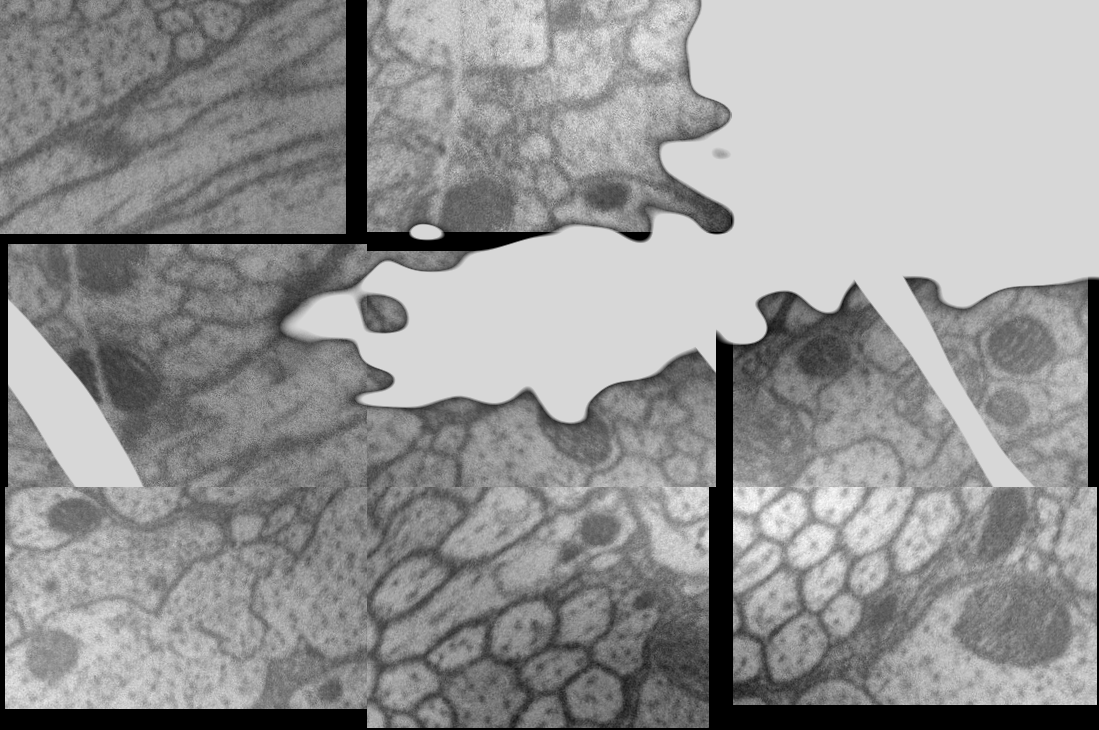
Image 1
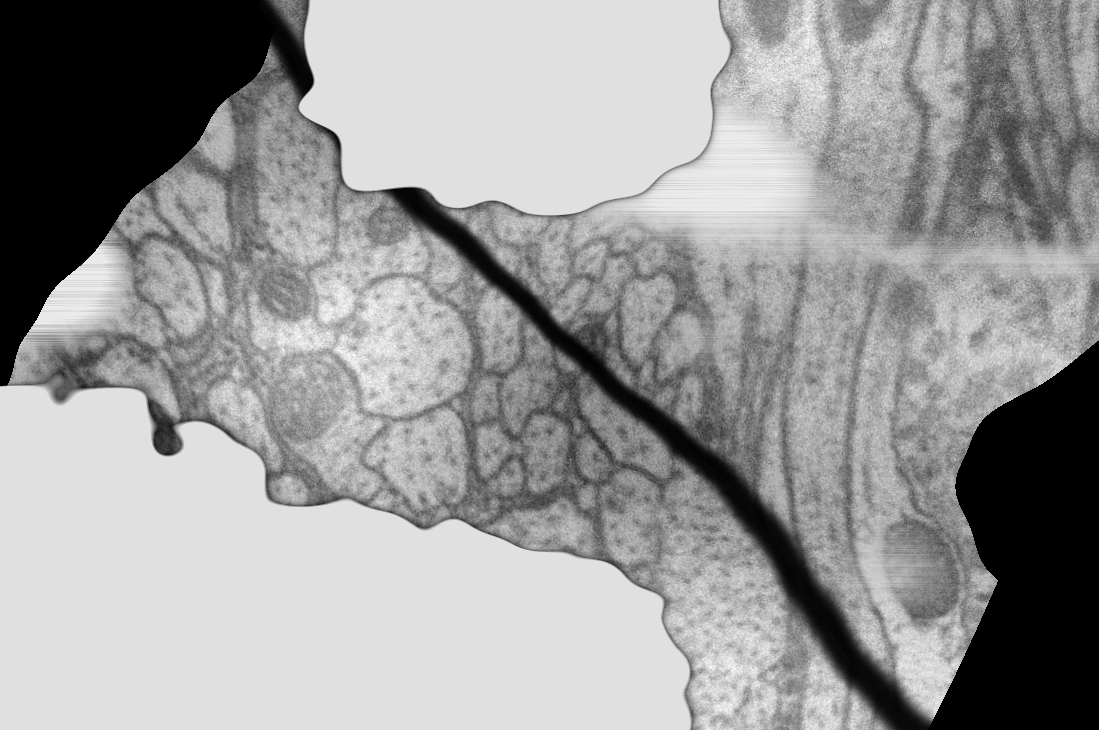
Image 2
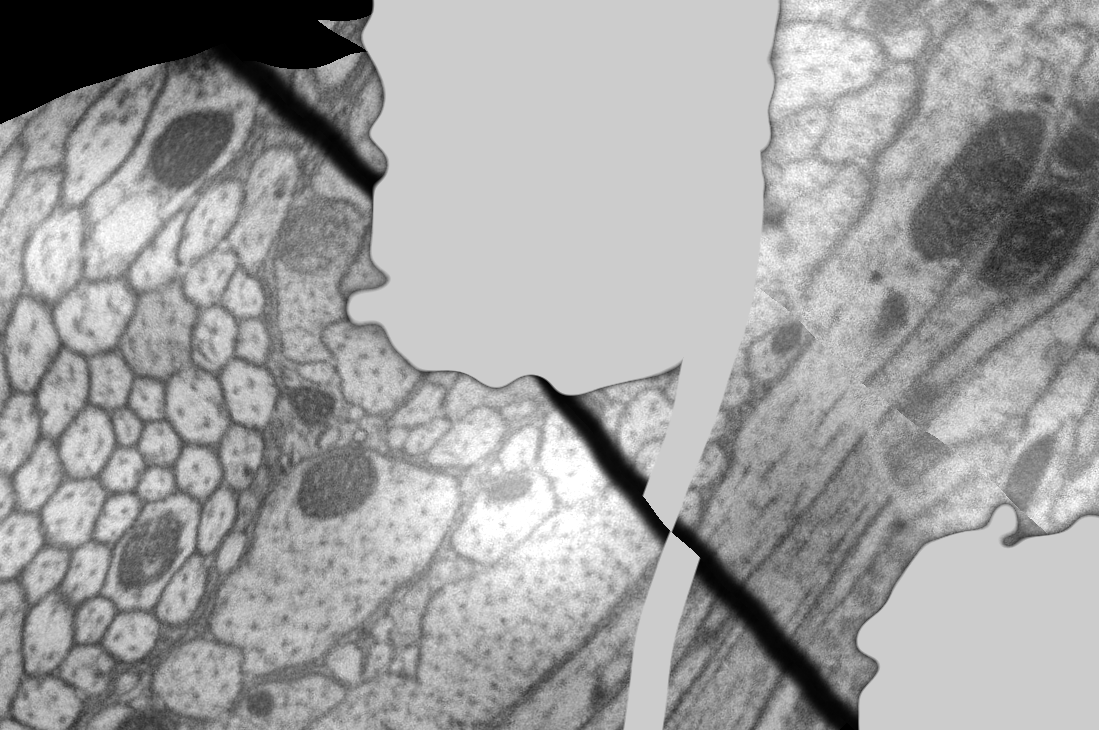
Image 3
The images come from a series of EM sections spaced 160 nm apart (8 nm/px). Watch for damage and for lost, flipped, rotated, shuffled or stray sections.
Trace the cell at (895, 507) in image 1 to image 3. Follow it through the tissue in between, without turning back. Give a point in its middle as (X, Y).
(197, 409)

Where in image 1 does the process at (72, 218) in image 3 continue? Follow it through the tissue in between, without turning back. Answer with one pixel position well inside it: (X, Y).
(403, 589)

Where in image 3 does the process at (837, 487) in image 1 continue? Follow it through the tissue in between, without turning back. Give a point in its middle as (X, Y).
(162, 444)

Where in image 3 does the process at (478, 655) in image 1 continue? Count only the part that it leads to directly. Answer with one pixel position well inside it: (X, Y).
(89, 323)

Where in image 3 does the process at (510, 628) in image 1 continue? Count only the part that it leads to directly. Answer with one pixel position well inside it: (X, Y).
(159, 265)

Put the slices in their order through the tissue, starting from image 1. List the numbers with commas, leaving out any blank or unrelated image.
1, 2, 3

